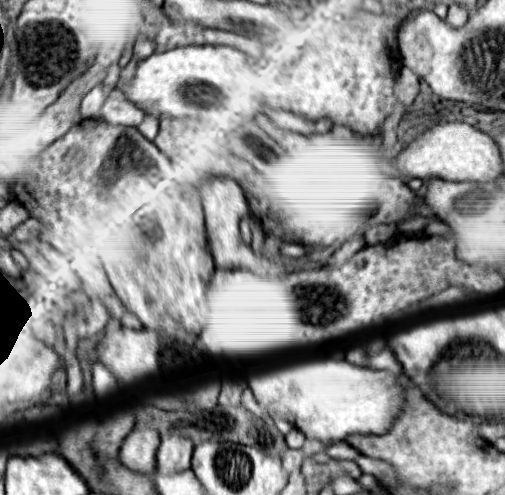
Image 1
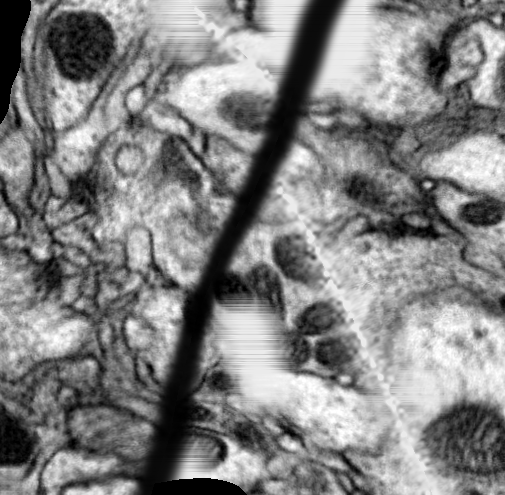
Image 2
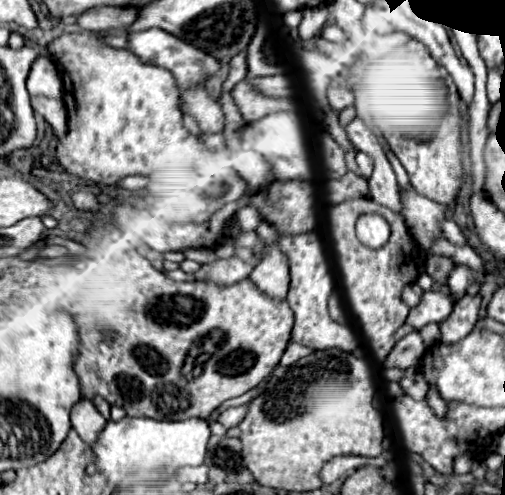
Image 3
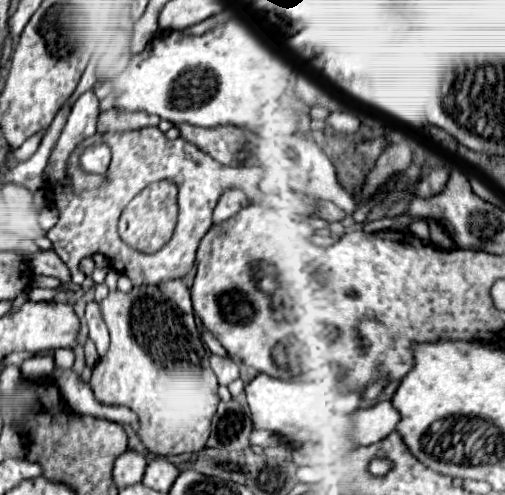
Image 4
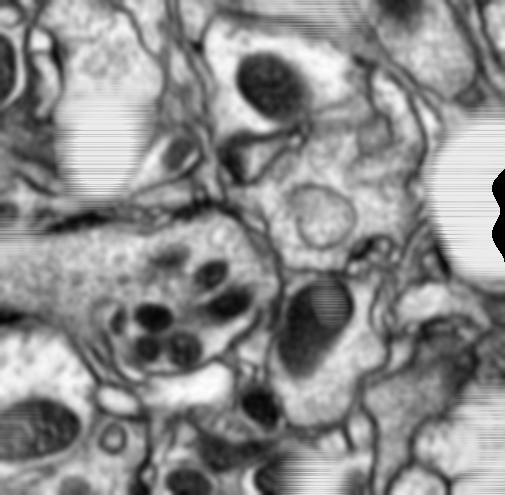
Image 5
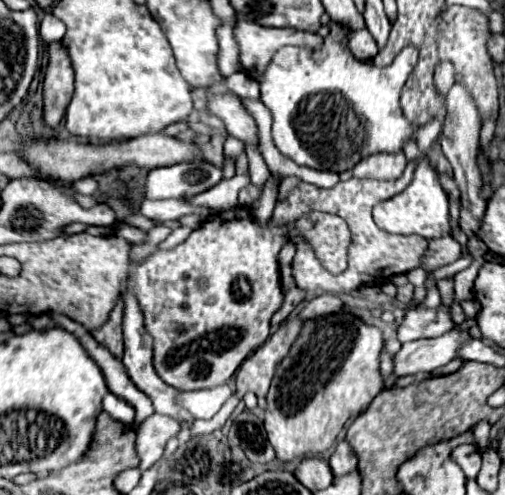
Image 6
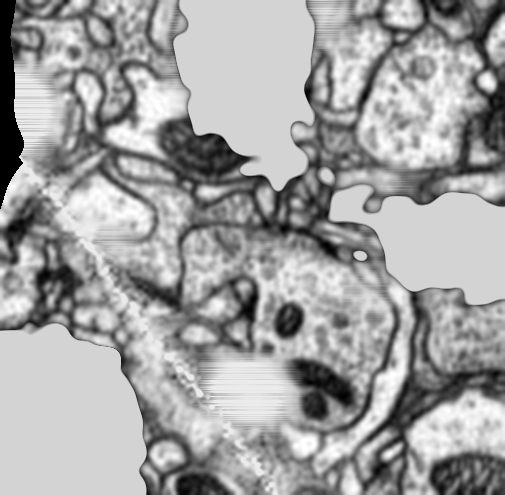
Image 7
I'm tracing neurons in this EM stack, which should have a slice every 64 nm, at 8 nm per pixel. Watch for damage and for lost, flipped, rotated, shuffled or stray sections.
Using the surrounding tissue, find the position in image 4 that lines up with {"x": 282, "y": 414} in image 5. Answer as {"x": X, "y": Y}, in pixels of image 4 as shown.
{"x": 210, "y": 436}

